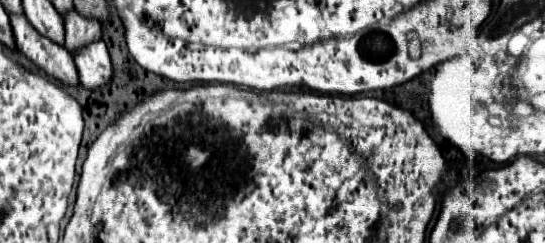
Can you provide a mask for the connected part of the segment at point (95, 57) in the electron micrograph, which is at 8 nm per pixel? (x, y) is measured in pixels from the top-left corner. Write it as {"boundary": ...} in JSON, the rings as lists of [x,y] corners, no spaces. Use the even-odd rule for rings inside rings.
{"boundary":[[[101,40],[89,42],[73,52],[73,62],[79,74],[79,82],[85,88],[97,88],[111,78],[111,58],[105,42]]]}

